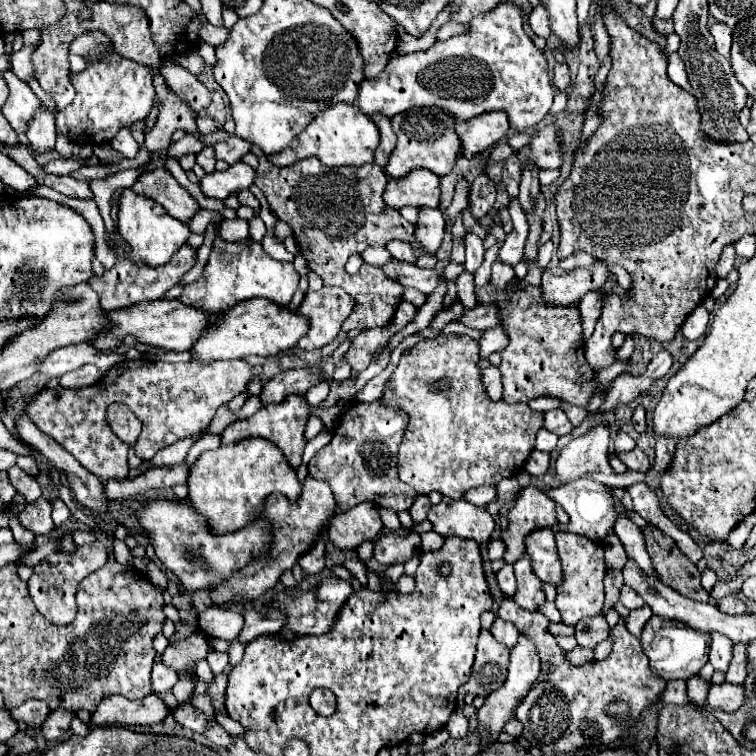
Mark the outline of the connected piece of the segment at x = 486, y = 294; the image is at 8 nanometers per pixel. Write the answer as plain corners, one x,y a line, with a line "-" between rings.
516,278
506,284
504,290
496,290
492,282
476,288
476,300
480,304
496,304
500,312
500,326
510,338
510,344
502,350
502,384
504,402
518,404
530,402
538,396
554,396
568,400
574,406
586,406
588,398
596,392
594,372
582,358
582,326
578,308
548,308
540,300
540,286
520,284

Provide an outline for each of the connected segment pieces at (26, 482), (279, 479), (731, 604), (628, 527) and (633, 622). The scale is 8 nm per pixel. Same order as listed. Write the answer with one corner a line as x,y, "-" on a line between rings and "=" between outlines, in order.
12,466
12,468
8,470
8,478
10,478
10,482
14,484
14,488
24,494
26,504
30,504
32,500
36,500
36,498
42,496
42,490
40,490
40,484
36,482
36,478
34,478
34,476
28,476
28,474
22,472
18,466
=
248,438
232,446
202,452
190,468
186,484
192,508
206,518
208,528
216,534
234,532
250,524
260,514
264,498
272,492
282,492
290,502
296,502
302,492
294,468
286,466
284,454
264,438
=
736,594
724,596
724,598
718,602
718,608
720,608
722,612
728,612
728,614
744,614
744,612
748,612
748,606
746,606
744,600
742,600
740,596
736,596
=
620,516
618,522
616,522
616,526
614,526
614,532
616,532
616,536
620,538
620,542
624,544
624,550
626,550
626,554
628,554
628,558
636,560
638,566
644,570
644,574
660,580
660,576
658,576
658,572
654,570
652,560
650,560
650,556
648,556
648,552
646,552
642,530
640,530
628,516
=
644,604
642,608
632,610
632,612
630,612
630,616
628,616
628,622
626,622
628,632
630,632
630,634
640,636
642,628
644,628
644,624
650,620
650,616
652,616
652,610
648,608
648,604

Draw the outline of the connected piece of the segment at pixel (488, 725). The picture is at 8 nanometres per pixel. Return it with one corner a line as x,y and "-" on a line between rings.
520,634
520,640
518,640
516,648
512,648
512,652
510,652
510,666
508,666
506,682
502,684
502,688
492,692
484,700
482,708
478,708
478,712
476,712
476,718
478,718
478,736
480,736
480,742
482,742
484,748
488,748
490,744
494,744
498,740
498,736
500,736
500,732
506,726
508,720
516,718
516,710
524,702
524,696
530,692
530,688
536,682
538,674
540,674
538,652
534,648
534,644
530,640
524,640
524,636

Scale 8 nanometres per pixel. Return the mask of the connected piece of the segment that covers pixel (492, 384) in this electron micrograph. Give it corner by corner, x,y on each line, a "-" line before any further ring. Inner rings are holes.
482,378
482,384
484,384
488,396
490,396
494,402
502,400
502,384
500,384
500,378

